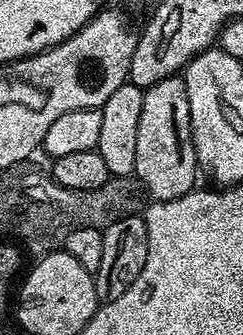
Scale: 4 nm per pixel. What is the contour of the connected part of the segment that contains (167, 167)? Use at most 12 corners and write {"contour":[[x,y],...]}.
{"contour":[[182,76],[143,90],[134,176],[172,201],[199,172]]}

